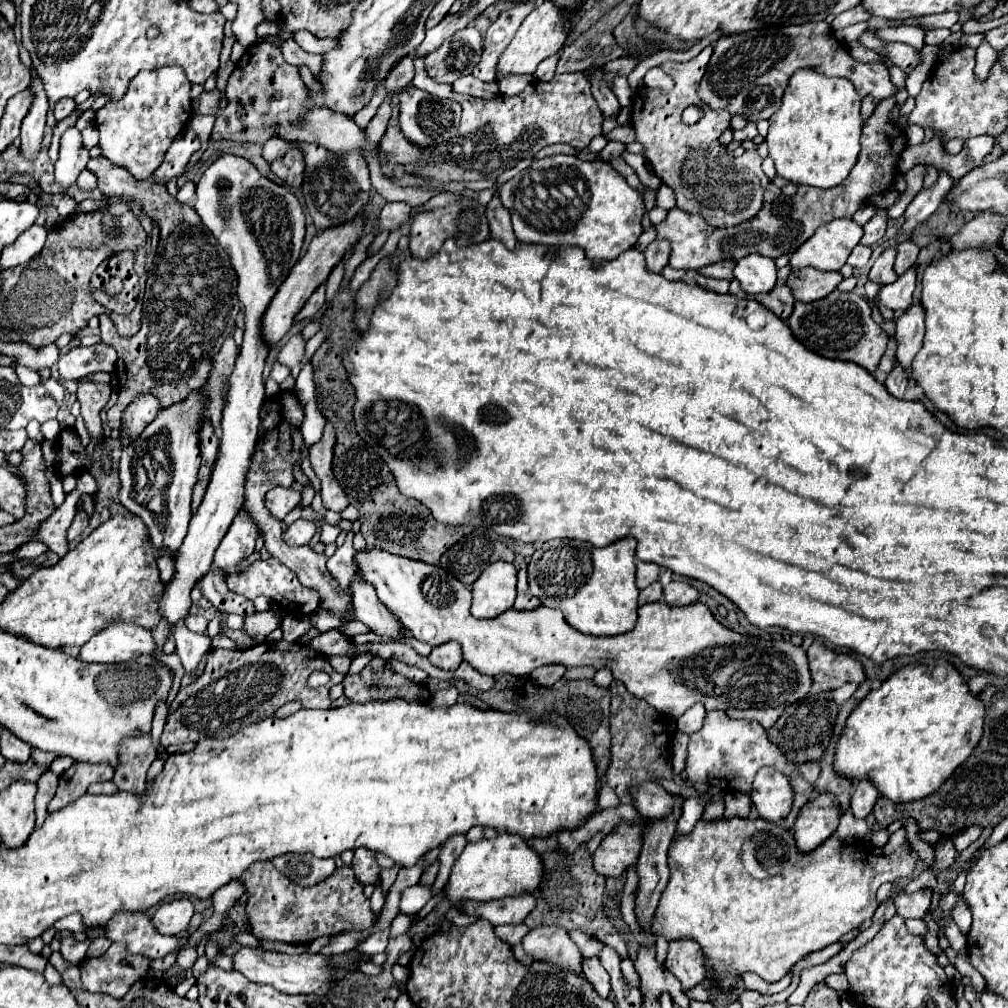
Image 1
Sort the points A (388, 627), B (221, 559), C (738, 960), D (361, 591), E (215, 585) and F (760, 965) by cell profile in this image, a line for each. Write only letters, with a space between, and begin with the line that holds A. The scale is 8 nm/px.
A D
B
C F
E

